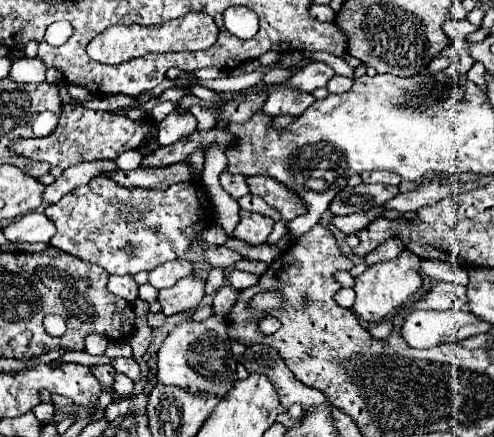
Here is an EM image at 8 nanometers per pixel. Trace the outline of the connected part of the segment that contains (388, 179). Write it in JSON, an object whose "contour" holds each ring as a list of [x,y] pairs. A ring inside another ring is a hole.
{"contour":[[[386,170],[366,172],[366,174],[362,174],[362,180],[364,180],[364,184],[390,184],[390,186],[398,186],[402,182],[402,178],[398,178],[398,174],[386,172]]]}

